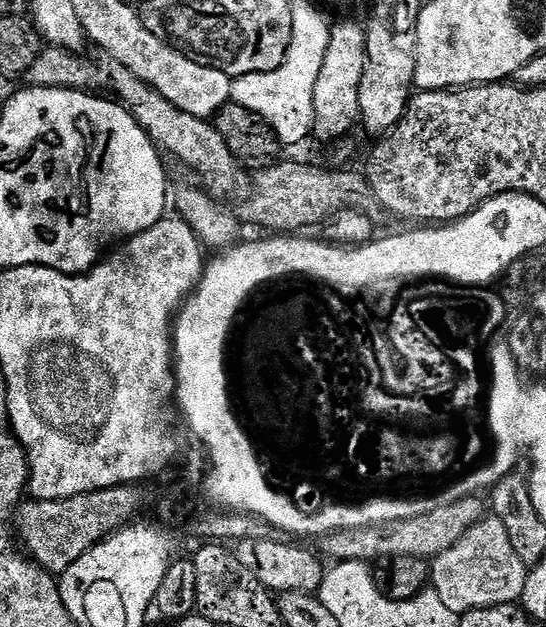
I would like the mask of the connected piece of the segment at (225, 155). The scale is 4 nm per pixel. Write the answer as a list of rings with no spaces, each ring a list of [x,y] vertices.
[[[46,45],[35,60],[35,64],[31,64],[31,68],[25,73],[24,81],[29,86],[54,86],[86,92],[97,88],[93,86],[105,86],[110,82],[117,89],[116,97],[124,103],[136,122],[145,129],[145,133],[158,151],[166,155],[169,153],[171,157],[178,158],[187,169],[194,170],[201,177],[200,185],[206,191],[217,196],[237,193],[240,195],[250,185],[250,175],[248,173],[245,175],[246,167],[233,155],[231,148],[227,148],[227,140],[223,140],[223,136],[212,121],[191,116],[175,108],[171,100],[167,100],[154,86],[148,86],[143,79],[135,76],[123,65],[110,65],[108,74],[107,71],[84,62],[81,57],[80,53],[64,50],[61,46]]]

